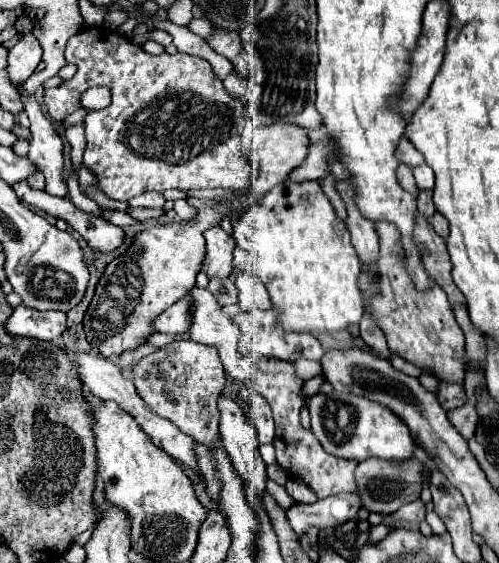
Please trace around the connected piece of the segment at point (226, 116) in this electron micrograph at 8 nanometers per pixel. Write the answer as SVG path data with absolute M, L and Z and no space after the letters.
M79 32L69 38L65 60L77 66L77 74L63 82L59 88L45 90L45 104L53 120L63 120L77 108L81 108L81 94L91 86L107 86L113 102L103 108L89 112L83 120L87 148L83 164L97 178L97 190L111 200L129 202L143 192L163 192L169 188L195 190L195 188L231 188L249 192L255 180L255 164L241 150L241 132L245 126L245 108L241 100L227 94L223 82L213 74L207 60L191 54L161 54L151 56L135 46L129 38L109 32Z

